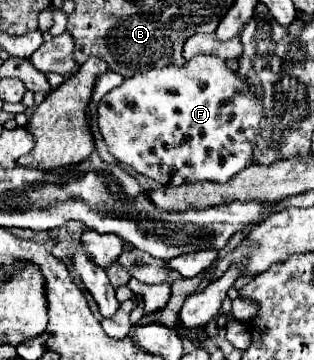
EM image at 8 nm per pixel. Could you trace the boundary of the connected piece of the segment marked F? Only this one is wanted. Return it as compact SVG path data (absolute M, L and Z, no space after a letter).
M195 55L191 61L187 61L183 67L153 67L145 73L133 75L131 79L125 79L119 87L115 87L113 91L109 91L101 103L99 103L99 111L97 111L97 123L99 123L99 131L107 143L109 153L125 165L131 165L137 173L155 179L161 185L183 185L183 183L193 183L193 181L215 181L215 183L223 183L227 179L231 179L235 173L243 171L249 163L251 163L251 153L253 153L253 139L259 133L259 121L261 121L261 101L249 91L249 87L241 81L241 77L235 71L229 71L225 61L219 57L211 57L211 55Z

